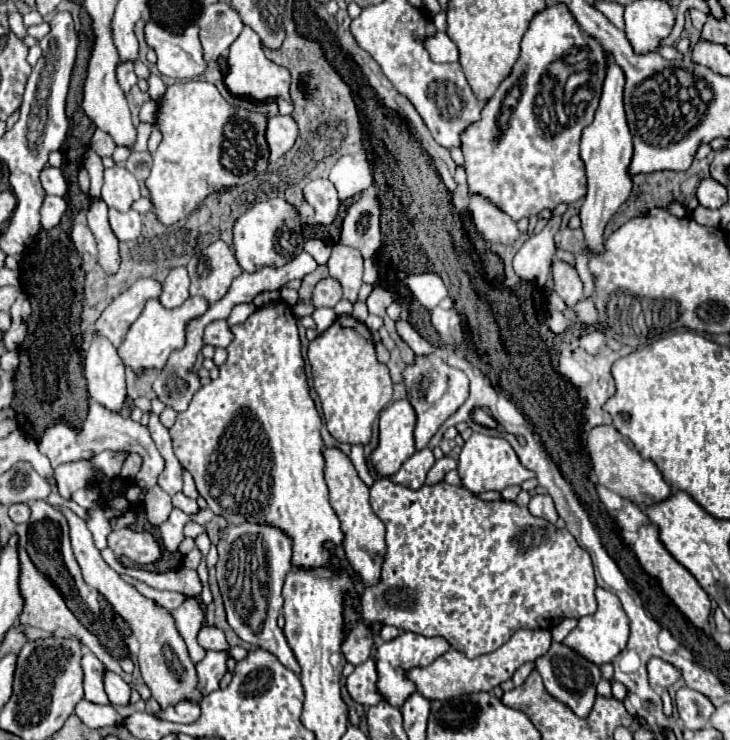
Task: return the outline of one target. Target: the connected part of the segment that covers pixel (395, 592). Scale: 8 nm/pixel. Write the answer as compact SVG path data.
M381 479L371 487L369 501L371 501L375 515L385 523L385 529L387 529L387 537L385 537L387 555L385 555L385 563L383 563L383 577L381 577L379 585L375 585L375 589L365 589L361 595L361 613L369 623L379 621L383 625L395 625L401 631L413 631L413 633L419 633L425 637L435 637L435 635L445 637L453 649L463 651L467 657L473 659L473 657L499 649L519 629L553 629L567 617L579 619L579 617L595 613L595 609L597 609L597 601L595 601L597 585L595 585L595 573L593 573L593 563L591 563L589 553L583 547L579 547L575 537L567 529L557 529L553 523L533 517L527 507L519 507L517 503L501 501L501 499L487 503L487 501L477 499L469 489L453 487L445 481L437 483L433 487L423 485L423 489L413 491L403 485L391 483L389 479Z

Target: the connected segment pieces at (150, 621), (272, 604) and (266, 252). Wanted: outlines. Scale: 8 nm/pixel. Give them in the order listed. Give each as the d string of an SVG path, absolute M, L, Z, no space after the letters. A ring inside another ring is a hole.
M59 505L57 509L65 515L65 519L69 523L73 555L83 571L85 583L93 585L101 595L105 595L105 599L113 605L115 613L119 613L129 623L133 635L137 637L137 641L141 645L139 669L141 669L145 685L151 689L151 695L161 703L161 707L175 705L175 701L179 701L179 697L195 697L195 665L187 655L185 641L181 639L179 631L175 629L175 621L169 615L169 611L163 609L161 605L157 605L155 601L143 597L133 585L123 581L121 575L103 561L101 551L93 545L93 535L81 517L77 517L71 509L67 509L63 505Z
M247 521L221 529L217 549L217 583L223 595L229 625L243 641L273 653L287 669L299 675L299 663L287 645L283 629L277 627L277 617L283 607L281 587L287 571L291 569L291 537L285 535L279 527Z
M275 197L269 201L253 203L235 223L233 223L233 249L237 263L243 271L255 273L265 265L285 265L303 251L303 229L299 221L299 211L289 201Z

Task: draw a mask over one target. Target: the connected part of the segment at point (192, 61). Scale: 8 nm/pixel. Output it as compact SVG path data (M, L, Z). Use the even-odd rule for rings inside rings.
M199 17L189 23L189 33L169 33L155 23L145 27L147 45L157 51L157 69L171 79L195 79L207 71L199 39Z

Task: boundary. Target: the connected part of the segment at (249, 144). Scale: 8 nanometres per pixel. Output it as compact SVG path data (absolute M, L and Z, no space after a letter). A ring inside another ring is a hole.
M213 83L169 85L157 107L155 123L163 141L153 153L147 189L165 225L185 219L213 191L249 183L267 169L267 115L227 103Z

